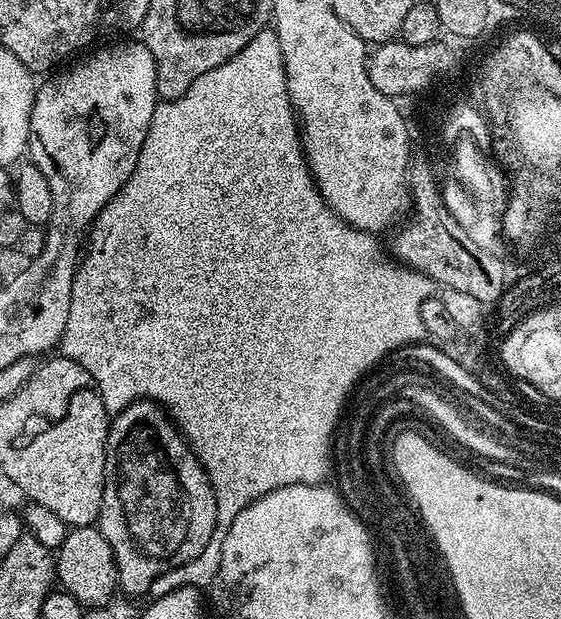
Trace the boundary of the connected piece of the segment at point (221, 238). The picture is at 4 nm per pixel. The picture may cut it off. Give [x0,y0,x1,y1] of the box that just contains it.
[61,28,437,599]

